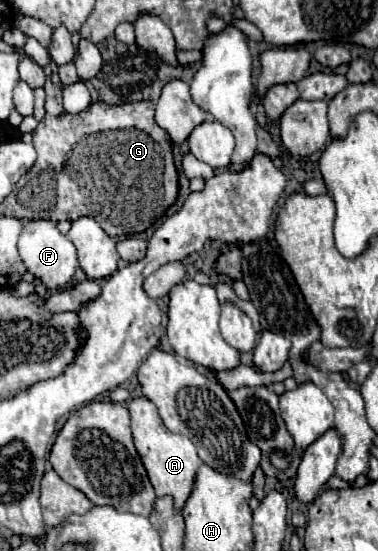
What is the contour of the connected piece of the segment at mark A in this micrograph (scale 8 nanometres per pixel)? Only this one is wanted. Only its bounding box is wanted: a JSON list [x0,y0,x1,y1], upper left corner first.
[127,396,201,510]

